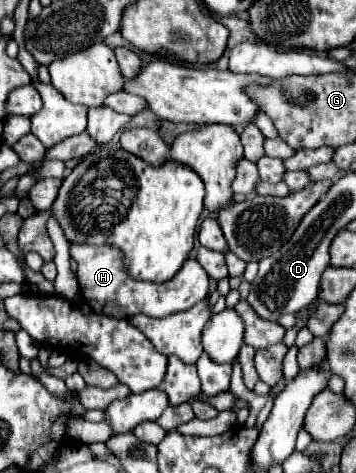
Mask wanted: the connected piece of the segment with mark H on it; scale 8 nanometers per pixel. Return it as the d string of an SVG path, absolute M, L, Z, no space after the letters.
M71 244L71 258L77 262L79 288L93 312L109 314L113 318L131 318L135 314L147 314L153 318L163 318L173 312L189 310L193 304L209 294L209 276L203 272L201 264L193 258L185 260L181 272L177 272L167 282L143 282L127 274L123 264L123 254L119 248L103 244Z

